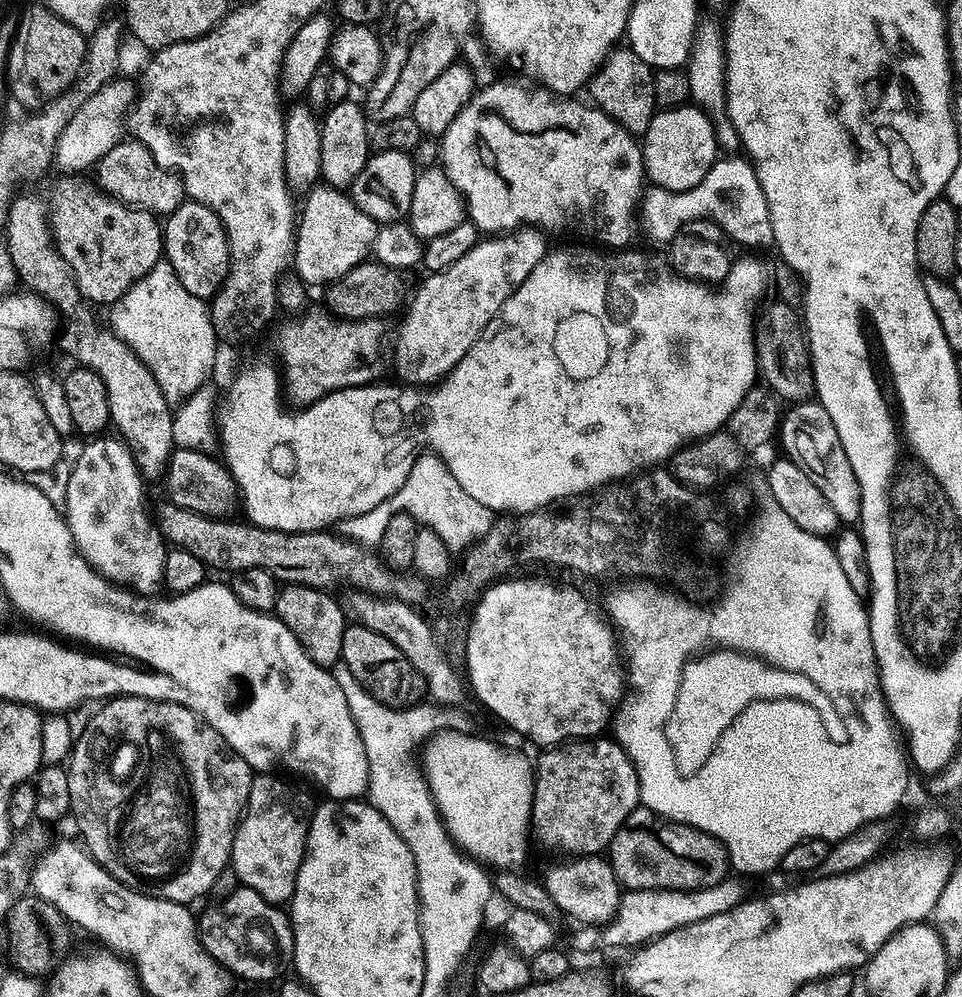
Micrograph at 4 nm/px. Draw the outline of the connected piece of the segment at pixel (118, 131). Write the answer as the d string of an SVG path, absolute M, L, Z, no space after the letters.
M113 78L104 84L102 90L90 94L81 108L74 113L74 118L66 122L66 130L62 130L62 138L56 143L55 167L64 169L70 174L87 173L100 159L126 136L126 117L138 99L138 88L128 80Z

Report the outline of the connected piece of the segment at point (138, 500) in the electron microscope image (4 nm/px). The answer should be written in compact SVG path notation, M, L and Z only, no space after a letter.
M104 438L89 439L88 445L77 454L76 461L72 464L72 473L68 476L68 485L64 488L62 515L68 521L68 530L81 558L94 571L111 580L113 584L137 594L159 593L164 582L166 541L163 536L154 534L153 521L149 513L148 516L144 513L145 485L142 483L140 471L120 438L100 439Z

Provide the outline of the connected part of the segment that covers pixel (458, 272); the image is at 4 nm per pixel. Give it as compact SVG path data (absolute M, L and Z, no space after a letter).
M532 226L481 239L470 251L462 254L462 258L454 262L454 266L425 275L425 280L417 288L415 285L406 304L408 313L400 324L400 337L396 340L396 372L404 382L412 386L435 385L464 357L466 350L474 346L484 327L499 317L506 298L510 298L510 294L514 294L514 290L522 286L522 282L526 282L530 270L538 266L546 251L544 239L545 233Z

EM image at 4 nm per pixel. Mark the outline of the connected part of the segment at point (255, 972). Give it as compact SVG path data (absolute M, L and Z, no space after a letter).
M238 886L229 896L223 897L213 908L208 908L204 913L199 913L198 916L198 935L202 946L209 954L214 957L220 965L228 972L232 973L233 977L240 978L242 976L246 980L272 980L284 967L289 967L292 964L292 921L289 913L283 907L266 902L266 898L262 898L262 894L258 894L254 890Z

